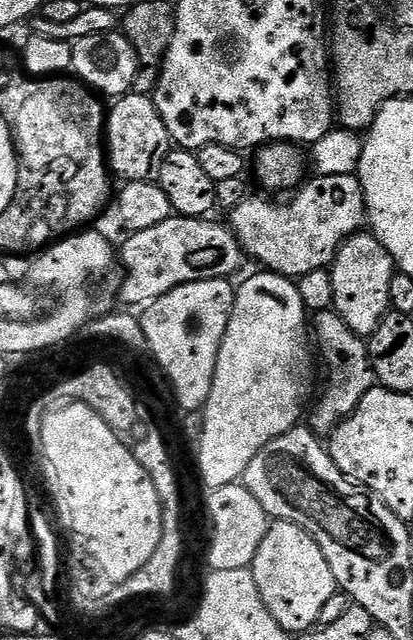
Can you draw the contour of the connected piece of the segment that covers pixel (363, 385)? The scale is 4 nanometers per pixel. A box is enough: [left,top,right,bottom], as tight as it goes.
[309,310,376,437]

